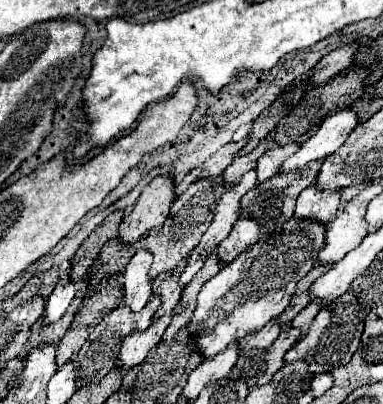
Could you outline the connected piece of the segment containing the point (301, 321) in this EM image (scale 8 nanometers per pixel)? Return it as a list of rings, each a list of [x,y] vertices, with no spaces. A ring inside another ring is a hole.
[[[312,301],[310,305],[306,305],[294,319],[292,319],[292,327],[296,327],[296,329],[300,329],[300,331],[308,331],[308,325],[312,323],[312,319],[316,317],[316,313],[318,313],[318,309],[320,309],[320,305],[316,305],[316,301]]]

